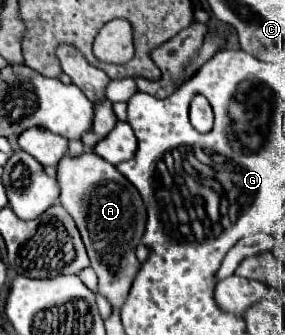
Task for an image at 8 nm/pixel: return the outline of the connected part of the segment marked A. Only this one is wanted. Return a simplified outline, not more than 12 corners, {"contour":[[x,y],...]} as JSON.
{"contour":[[91,152],[57,164],[97,292],[121,310],[145,202]]}

